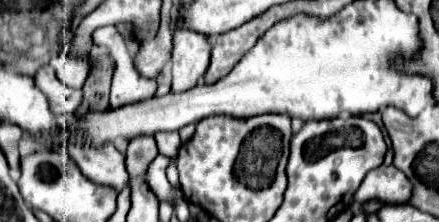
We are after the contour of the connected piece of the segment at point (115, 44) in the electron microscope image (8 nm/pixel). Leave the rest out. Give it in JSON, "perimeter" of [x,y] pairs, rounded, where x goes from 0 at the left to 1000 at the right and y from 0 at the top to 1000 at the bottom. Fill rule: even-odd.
{"perimeter":[[[239,117],[239,144],[244,162],[235,198],[248,207],[253,252],[267,288],[257,333],[257,378],[253,378],[253,486],[276,486],[285,468],[344,441],[358,405],[358,369],[312,333],[303,297],[303,261],[289,243],[289,198],[285,180],[276,180],[262,117]]]}

